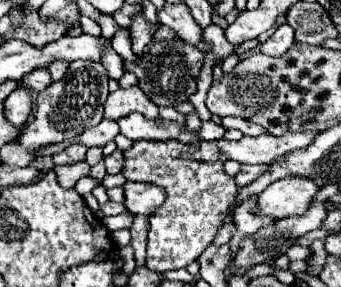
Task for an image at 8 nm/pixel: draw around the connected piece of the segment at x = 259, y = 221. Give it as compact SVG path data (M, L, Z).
M254 194L248 200L244 200L242 204L238 204L234 210L234 220L232 220L234 222L234 236L228 244L232 254L236 254L240 250L240 244L246 236L250 236L250 234L254 234L266 226L272 226L276 222L276 218L272 218L272 216L254 214L252 210L256 208L256 202L258 202L258 196Z

